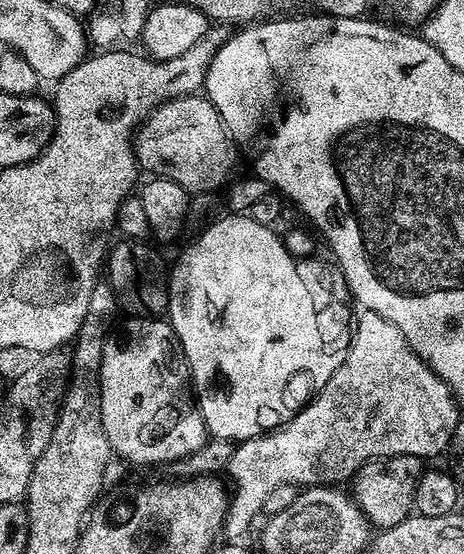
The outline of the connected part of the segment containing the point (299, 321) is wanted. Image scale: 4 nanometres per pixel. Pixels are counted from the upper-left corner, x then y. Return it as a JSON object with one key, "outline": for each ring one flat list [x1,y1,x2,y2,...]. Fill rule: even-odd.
{"outline":[[244,214,217,216,210,224,210,228,206,228,206,232,202,232,202,236,194,240,194,244,190,244,175,255,176,263,173,261,168,271,167,321,176,337,176,346,184,355,184,363,188,365,188,375,192,377,192,389,196,391,196,403,200,415,204,417,204,423,209,431,217,435,243,436,252,433,253,430,262,430,273,422,279,422,326,376,326,372,332,367,332,362,340,353,340,346,344,343,344,331,348,328,350,317,348,297,342,288,342,280,338,280,338,272,327,254,316,248,291,254,284,247,279,232,270,223,248,217,252,216]]}

